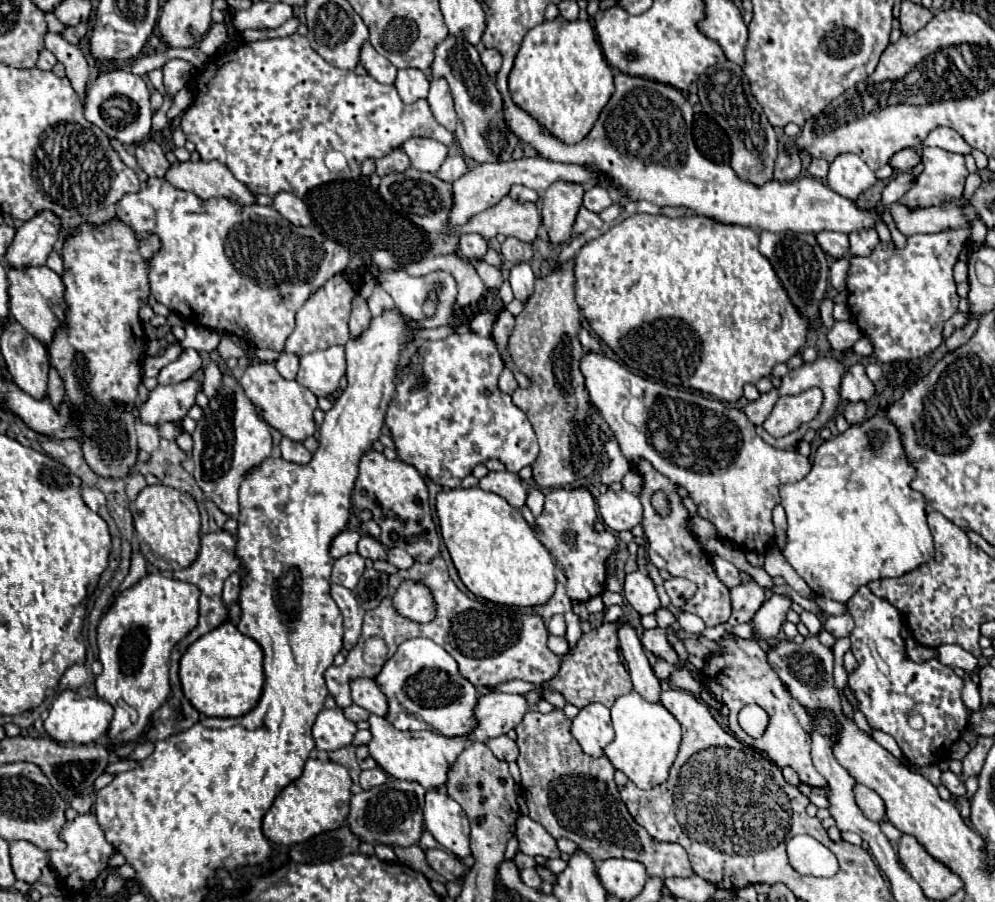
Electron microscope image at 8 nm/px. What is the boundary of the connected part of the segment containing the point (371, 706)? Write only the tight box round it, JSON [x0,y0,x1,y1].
[351,678,389,718]

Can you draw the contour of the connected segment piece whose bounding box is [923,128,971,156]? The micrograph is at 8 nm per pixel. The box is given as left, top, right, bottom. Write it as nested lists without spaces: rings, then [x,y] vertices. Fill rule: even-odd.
[[[935,128],[925,140],[923,146],[937,146],[943,148],[947,152],[955,152],[955,154],[969,154],[971,146],[961,138],[961,134],[957,134],[951,128]]]

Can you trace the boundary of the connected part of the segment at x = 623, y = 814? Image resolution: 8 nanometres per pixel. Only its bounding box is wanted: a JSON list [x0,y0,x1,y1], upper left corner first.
[515,708,693,876]

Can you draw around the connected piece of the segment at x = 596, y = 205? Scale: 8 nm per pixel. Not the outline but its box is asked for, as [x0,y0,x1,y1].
[583,186,611,214]

